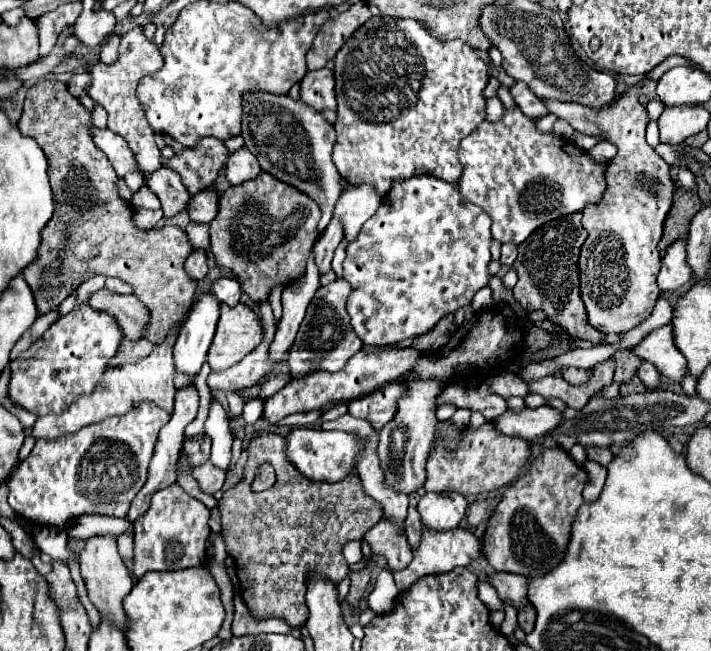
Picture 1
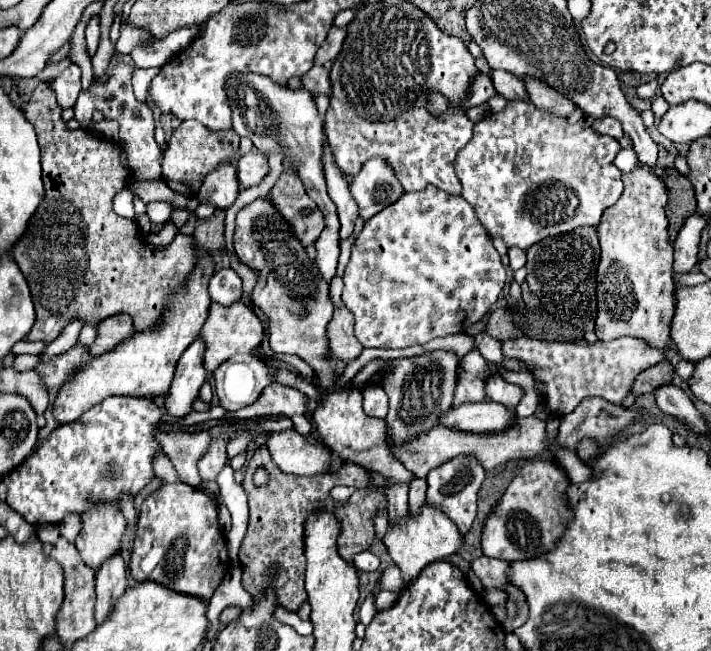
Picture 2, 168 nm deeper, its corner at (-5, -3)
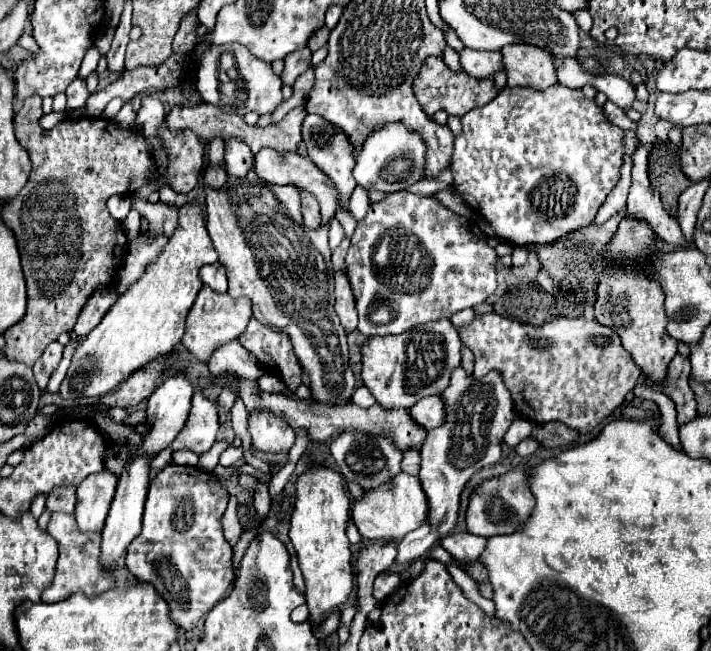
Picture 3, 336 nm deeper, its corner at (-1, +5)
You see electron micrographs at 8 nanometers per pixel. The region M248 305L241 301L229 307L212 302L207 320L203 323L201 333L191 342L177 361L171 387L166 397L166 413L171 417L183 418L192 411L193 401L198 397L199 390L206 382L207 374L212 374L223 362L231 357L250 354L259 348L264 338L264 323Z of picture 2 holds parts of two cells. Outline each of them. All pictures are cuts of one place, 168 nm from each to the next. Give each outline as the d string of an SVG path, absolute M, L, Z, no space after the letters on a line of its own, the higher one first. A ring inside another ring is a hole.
M241 301L231 304L229 307L220 306L215 302L210 304L209 315L199 334L206 345L203 353L203 365L209 374L212 374L220 364L230 360L231 357L241 355L241 353L253 353L253 350L260 347L265 335L264 323L253 311L251 307Z
M198 336L177 361L166 397L166 413L171 417L183 418L192 411L193 401L198 397L208 374L203 365L204 350L205 342L202 336Z

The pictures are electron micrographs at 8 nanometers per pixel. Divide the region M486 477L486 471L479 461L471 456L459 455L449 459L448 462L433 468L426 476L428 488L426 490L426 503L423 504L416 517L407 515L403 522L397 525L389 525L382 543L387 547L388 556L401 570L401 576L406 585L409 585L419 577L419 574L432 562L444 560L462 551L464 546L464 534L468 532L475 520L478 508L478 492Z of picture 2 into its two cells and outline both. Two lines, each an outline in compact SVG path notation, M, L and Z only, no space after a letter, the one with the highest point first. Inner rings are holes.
M466 455L455 456L455 458L449 459L448 462L427 473L426 503L443 512L459 527L460 534L464 535L475 520L478 508L478 492L485 477L486 471L476 458Z
M423 504L416 517L407 515L403 522L397 525L389 525L382 543L387 547L388 556L401 570L401 576L406 585L409 585L419 577L419 574L432 562L444 560L462 551L464 535L460 534L459 527L443 512L429 504Z

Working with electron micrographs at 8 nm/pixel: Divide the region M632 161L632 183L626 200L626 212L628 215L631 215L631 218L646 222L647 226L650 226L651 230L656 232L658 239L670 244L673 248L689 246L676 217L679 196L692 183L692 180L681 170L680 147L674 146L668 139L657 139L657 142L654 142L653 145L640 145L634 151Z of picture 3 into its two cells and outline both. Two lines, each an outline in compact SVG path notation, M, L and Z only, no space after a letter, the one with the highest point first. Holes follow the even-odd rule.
M668 139L658 140L649 146L648 178L653 189L658 191L664 208L669 214L676 216L679 196L692 183L680 166L680 147L674 146Z
M640 145L632 155L632 183L626 200L626 212L631 218L646 222L657 238L673 248L689 246L678 218L668 213L658 191L648 178L648 145Z

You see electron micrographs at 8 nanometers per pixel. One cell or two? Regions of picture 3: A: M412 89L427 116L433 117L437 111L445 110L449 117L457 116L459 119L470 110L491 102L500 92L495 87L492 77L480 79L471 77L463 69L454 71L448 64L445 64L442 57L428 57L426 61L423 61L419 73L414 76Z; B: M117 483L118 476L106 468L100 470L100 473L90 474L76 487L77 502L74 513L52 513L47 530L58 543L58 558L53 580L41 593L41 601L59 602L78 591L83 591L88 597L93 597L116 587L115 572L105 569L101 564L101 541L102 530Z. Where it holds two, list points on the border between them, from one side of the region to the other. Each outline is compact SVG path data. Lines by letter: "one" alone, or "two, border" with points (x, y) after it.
A: one
B: two, border (74, 513), (73, 515), (79, 529), (101, 532)

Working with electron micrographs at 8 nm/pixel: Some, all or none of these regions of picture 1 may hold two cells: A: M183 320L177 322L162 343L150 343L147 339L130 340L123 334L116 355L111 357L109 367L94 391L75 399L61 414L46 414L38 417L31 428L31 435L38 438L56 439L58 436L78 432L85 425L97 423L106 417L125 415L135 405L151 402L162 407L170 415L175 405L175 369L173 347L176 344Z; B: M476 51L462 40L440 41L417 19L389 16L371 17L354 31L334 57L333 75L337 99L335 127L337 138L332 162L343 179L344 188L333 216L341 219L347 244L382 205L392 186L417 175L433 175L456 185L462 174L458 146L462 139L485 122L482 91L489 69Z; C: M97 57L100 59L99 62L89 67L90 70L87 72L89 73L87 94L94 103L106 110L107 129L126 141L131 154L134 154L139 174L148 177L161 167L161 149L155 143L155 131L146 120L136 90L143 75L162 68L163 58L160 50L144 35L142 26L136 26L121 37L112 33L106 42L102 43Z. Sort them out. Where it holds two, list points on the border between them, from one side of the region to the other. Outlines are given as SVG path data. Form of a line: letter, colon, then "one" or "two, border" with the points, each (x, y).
A: two, border (155, 344), (144, 358), (124, 362), (119, 365), (110, 365)
B: two, border (346, 185), (349, 183), (368, 183), (382, 197)
C: two, border (121, 37), (117, 46), (115, 61), (111, 64), (99, 62)

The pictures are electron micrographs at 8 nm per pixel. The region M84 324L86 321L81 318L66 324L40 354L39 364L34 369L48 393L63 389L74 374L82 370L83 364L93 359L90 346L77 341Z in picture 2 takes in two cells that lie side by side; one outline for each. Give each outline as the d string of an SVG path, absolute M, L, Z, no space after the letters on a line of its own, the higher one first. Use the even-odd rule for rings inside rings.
M81 318L72 320L72 322L66 324L62 328L61 333L59 333L59 336L56 336L40 354L40 361L50 361L51 357L70 350L71 346L78 340L77 336L79 336L84 324L86 324L86 321Z
M75 341L71 349L66 350L66 353L57 354L51 357L50 361L39 361L34 369L48 393L59 392L74 378L74 374L82 370L83 364L91 359L93 356L90 346L83 346Z

